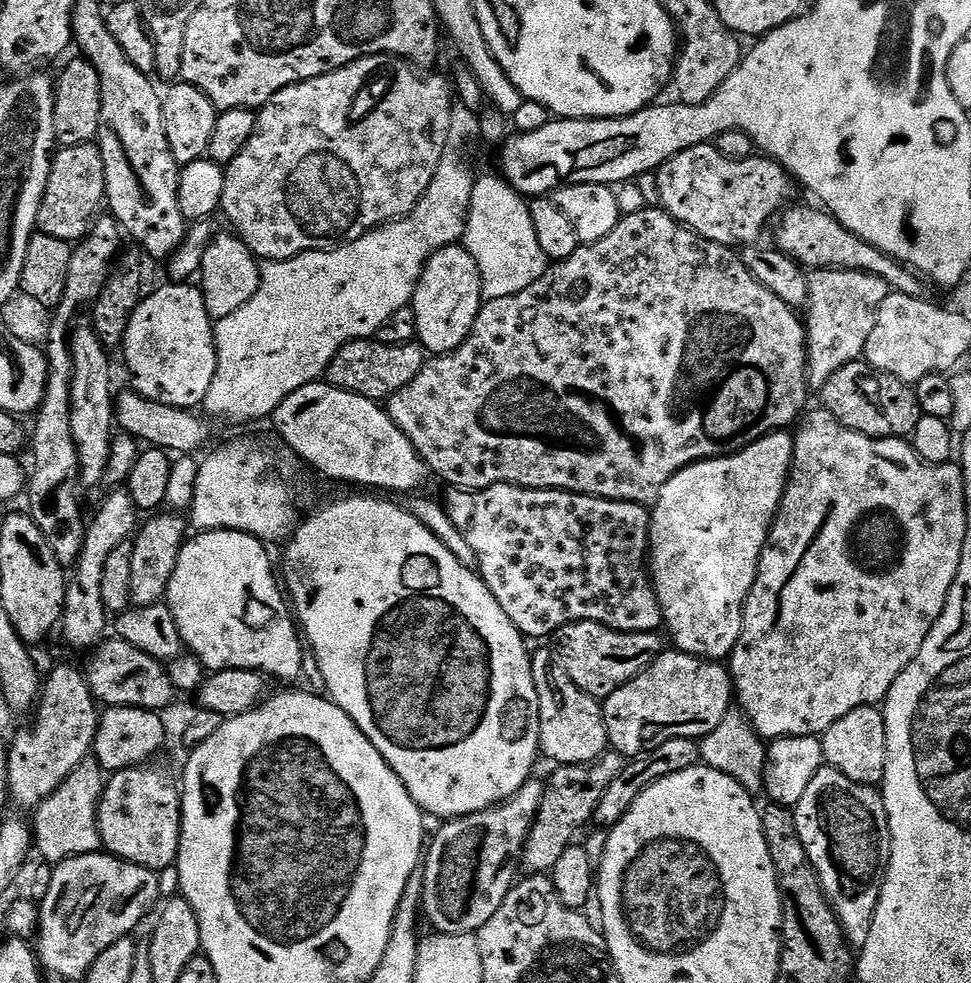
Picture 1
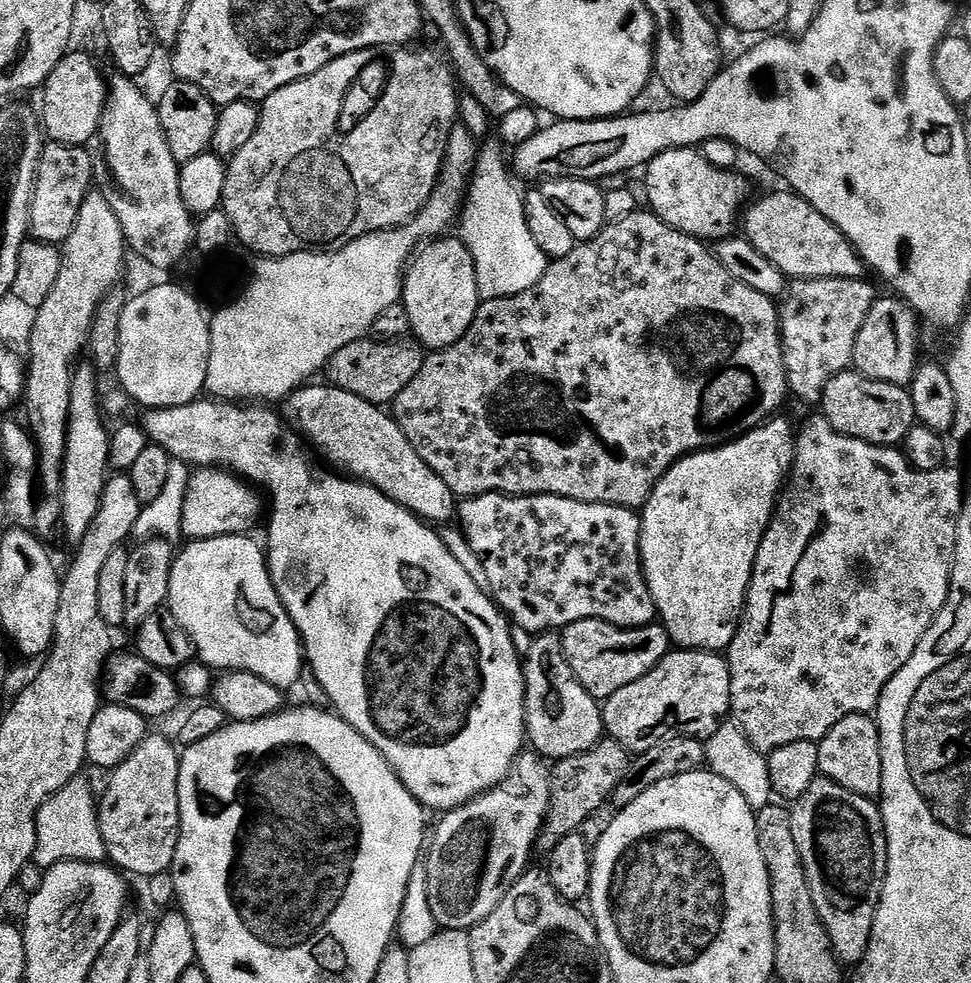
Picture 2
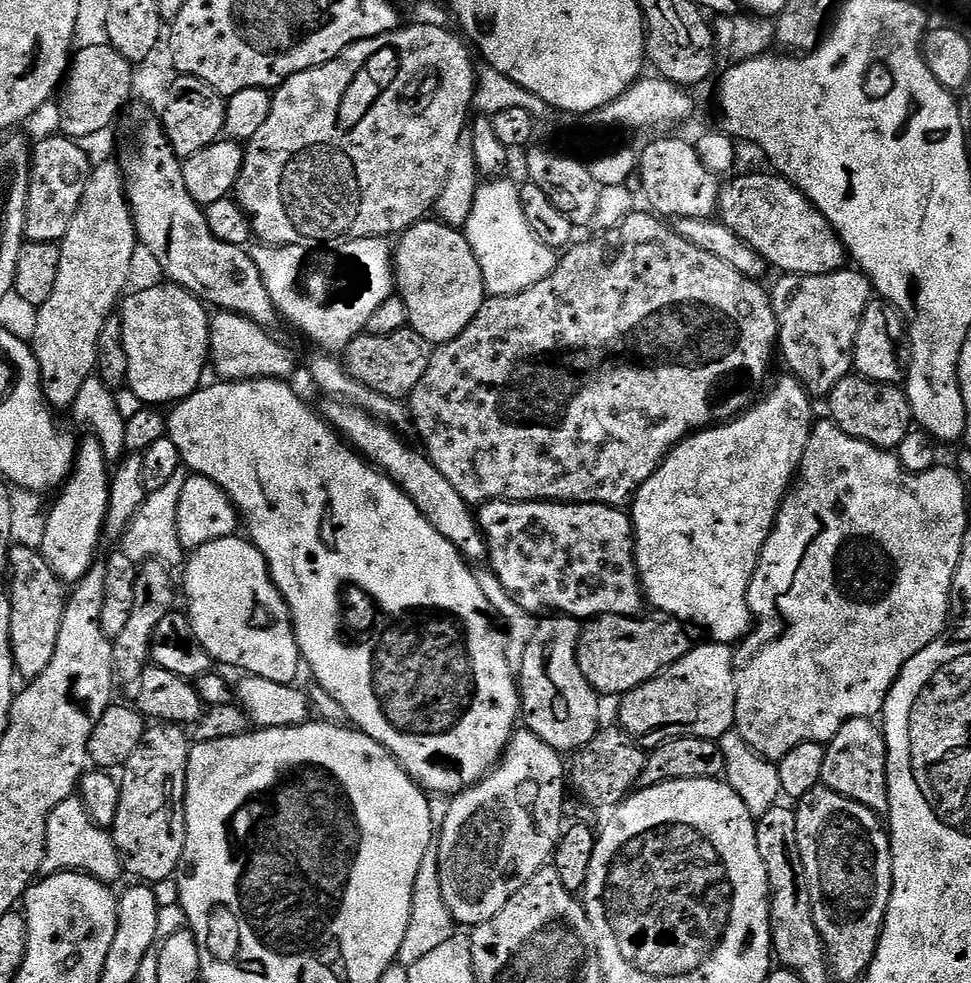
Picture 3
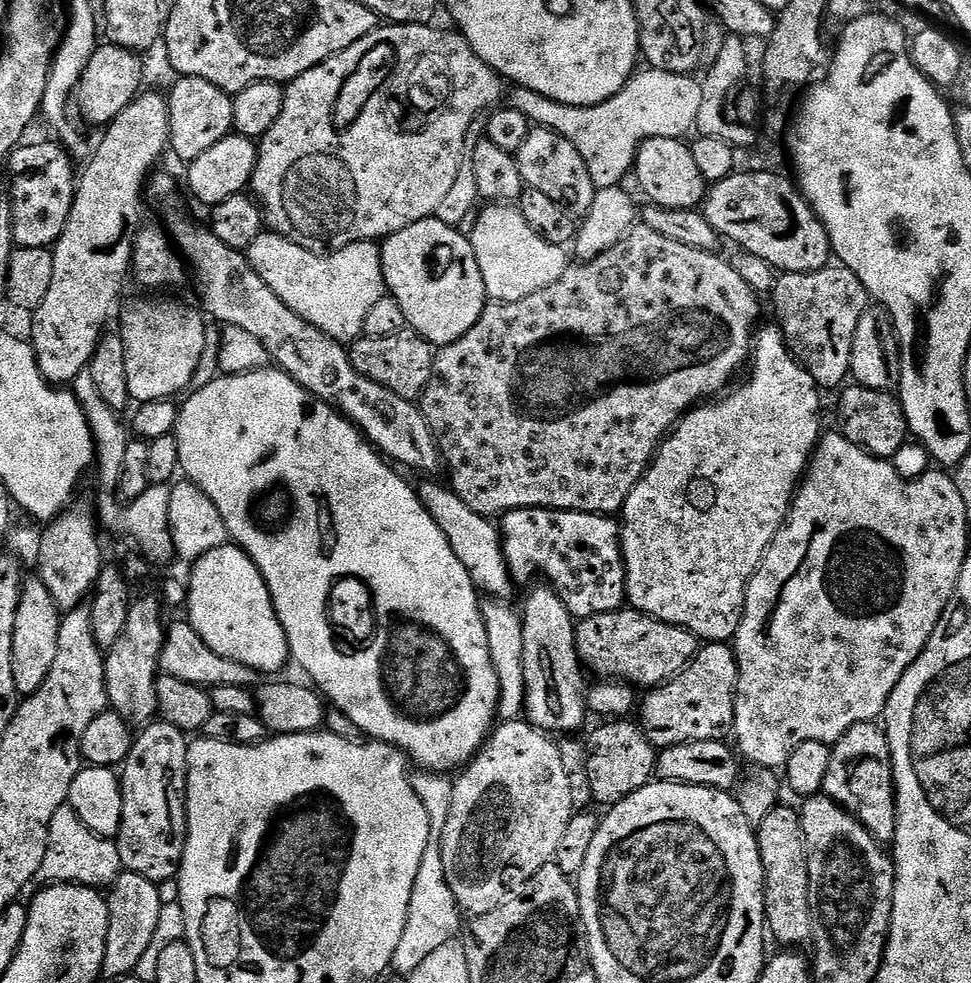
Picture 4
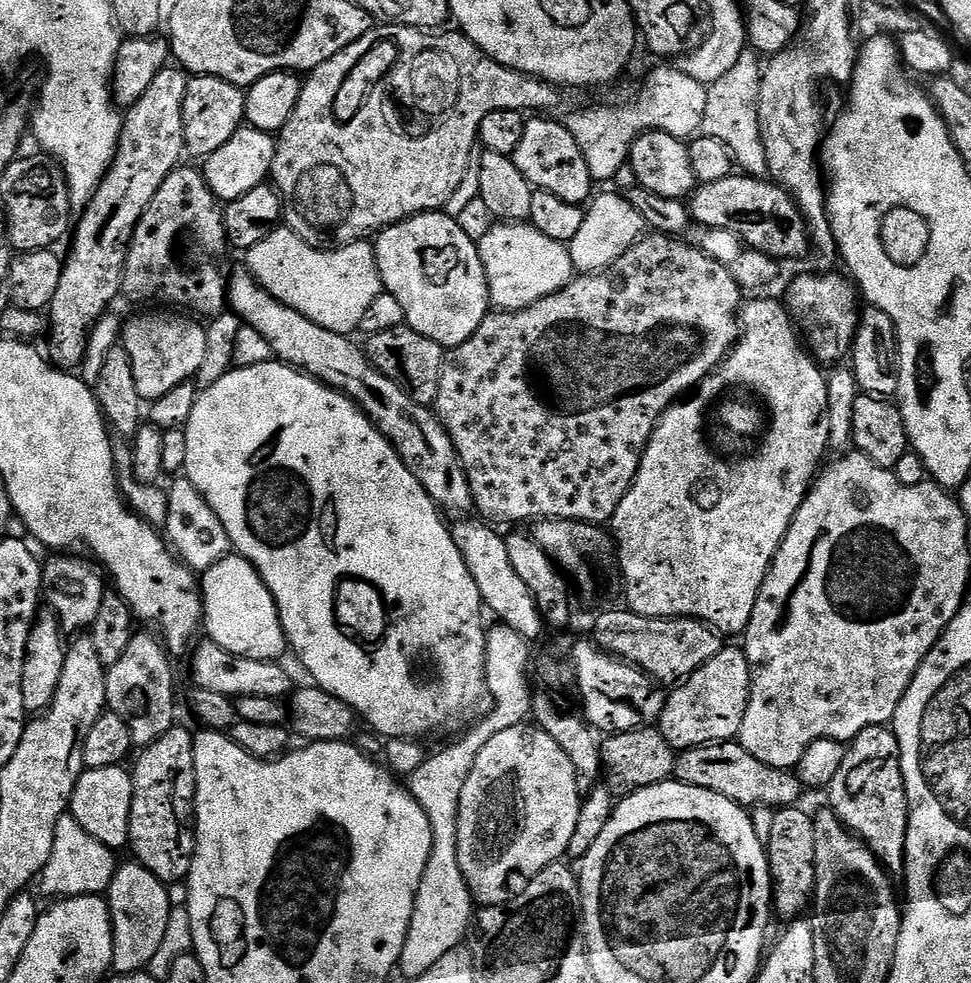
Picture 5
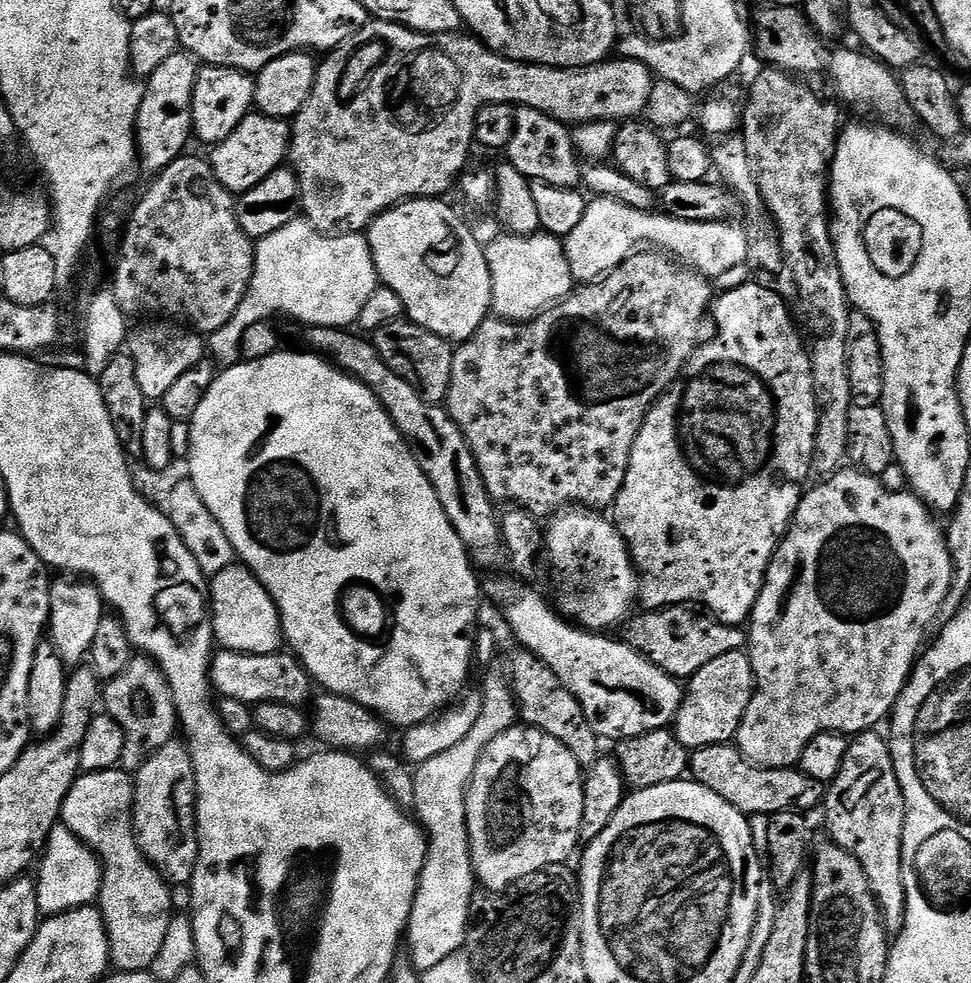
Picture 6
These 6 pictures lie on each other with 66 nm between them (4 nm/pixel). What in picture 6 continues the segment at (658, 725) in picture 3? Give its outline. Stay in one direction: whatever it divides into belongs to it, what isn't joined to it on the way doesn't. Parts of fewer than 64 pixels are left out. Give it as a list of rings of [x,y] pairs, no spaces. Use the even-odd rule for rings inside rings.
[[[747,651],[722,654],[722,658],[706,662],[706,666],[702,666],[702,670],[698,670],[687,681],[686,695],[681,699],[674,719],[676,741],[689,750],[715,744],[732,744],[755,690],[756,675]]]

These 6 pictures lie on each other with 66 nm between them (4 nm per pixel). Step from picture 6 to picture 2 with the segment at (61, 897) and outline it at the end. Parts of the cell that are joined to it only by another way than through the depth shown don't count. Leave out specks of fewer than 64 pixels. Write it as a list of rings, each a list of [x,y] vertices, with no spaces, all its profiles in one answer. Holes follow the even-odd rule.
[[[83,775],[75,776],[70,783],[62,786],[62,790],[55,792],[38,810],[38,818],[36,819],[38,842],[36,843],[34,860],[37,865],[41,864],[41,869],[50,869],[55,864],[61,864],[67,860],[77,860],[83,864],[103,864],[108,860],[106,842],[102,838],[102,830],[100,829],[98,796],[97,793],[96,796],[92,793],[91,786],[84,779]]]

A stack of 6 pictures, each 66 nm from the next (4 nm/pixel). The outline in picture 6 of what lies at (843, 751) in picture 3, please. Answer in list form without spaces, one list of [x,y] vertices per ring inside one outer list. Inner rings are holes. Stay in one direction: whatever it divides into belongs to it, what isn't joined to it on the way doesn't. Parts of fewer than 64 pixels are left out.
[[[869,730],[867,732],[861,732],[855,737],[848,745],[848,753],[846,758],[842,762],[842,770],[838,770],[838,774],[830,782],[830,787],[826,792],[826,808],[828,804],[828,832],[830,835],[831,843],[836,844],[842,850],[846,850],[854,858],[858,858],[858,862],[862,866],[862,870],[866,870],[866,878],[870,882],[872,887],[872,893],[876,896],[876,902],[880,906],[883,919],[887,921],[889,925],[896,924],[896,926],[903,925],[904,912],[908,909],[908,902],[910,899],[910,893],[904,889],[904,872],[906,876],[906,857],[904,854],[904,823],[908,819],[908,806],[904,800],[903,788],[898,780],[898,774],[896,773],[896,767],[894,766],[894,758],[892,757],[892,746],[887,739],[884,740],[879,736],[879,731]]]

